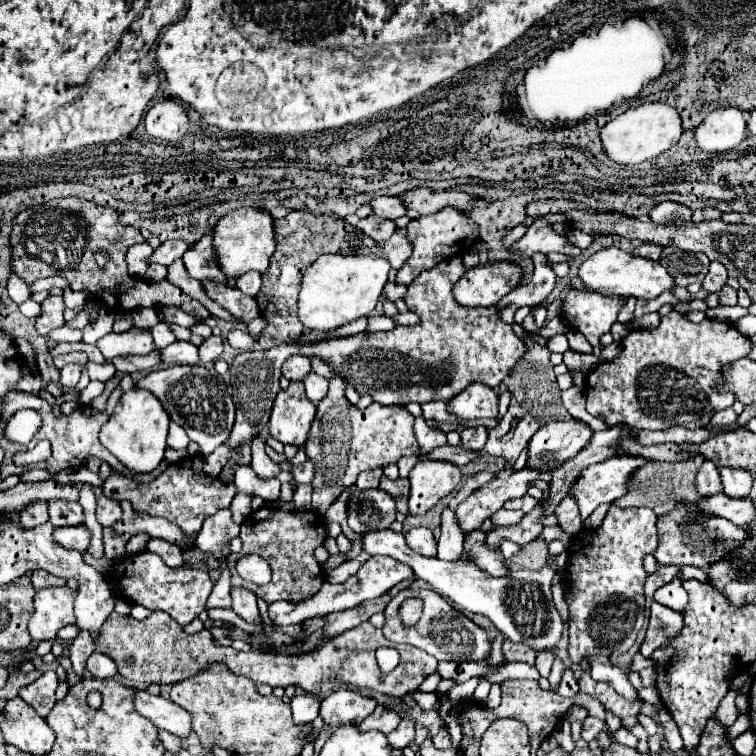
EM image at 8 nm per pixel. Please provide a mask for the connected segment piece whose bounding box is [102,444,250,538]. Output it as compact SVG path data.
M226 444L218 446L210 456L188 456L176 464L170 464L158 478L152 482L136 482L122 474L112 474L102 484L102 490L112 500L130 500L136 512L146 512L150 516L162 516L168 522L176 524L184 534L196 538L206 516L212 516L220 508L230 508L232 498L236 496L234 470L236 466L250 464L250 444L238 446L238 450L228 450Z

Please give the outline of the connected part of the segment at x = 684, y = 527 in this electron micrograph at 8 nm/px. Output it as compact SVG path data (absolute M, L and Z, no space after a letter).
M678 502L674 510L658 518L658 550L656 560L658 564L674 564L674 566L698 566L702 570L708 570L714 562L720 562L726 558L732 550L740 548L746 540L746 530L742 526L734 526L726 518L718 516L706 516L698 514L698 510L690 510L686 502Z

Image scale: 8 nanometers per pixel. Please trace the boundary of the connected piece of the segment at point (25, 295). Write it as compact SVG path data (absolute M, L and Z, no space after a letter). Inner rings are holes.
M12 274L10 280L8 280L8 294L10 294L10 298L12 298L16 304L22 304L24 300L30 298L28 284L26 284L22 278L18 278L16 274Z

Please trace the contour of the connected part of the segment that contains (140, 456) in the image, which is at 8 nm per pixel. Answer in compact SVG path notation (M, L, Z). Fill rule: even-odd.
M130 388L120 396L120 402L116 404L114 414L102 426L100 442L126 468L146 474L146 472L152 472L164 460L168 424L170 424L170 416L166 414L164 406L158 402L158 398L154 398L154 394L142 388Z

